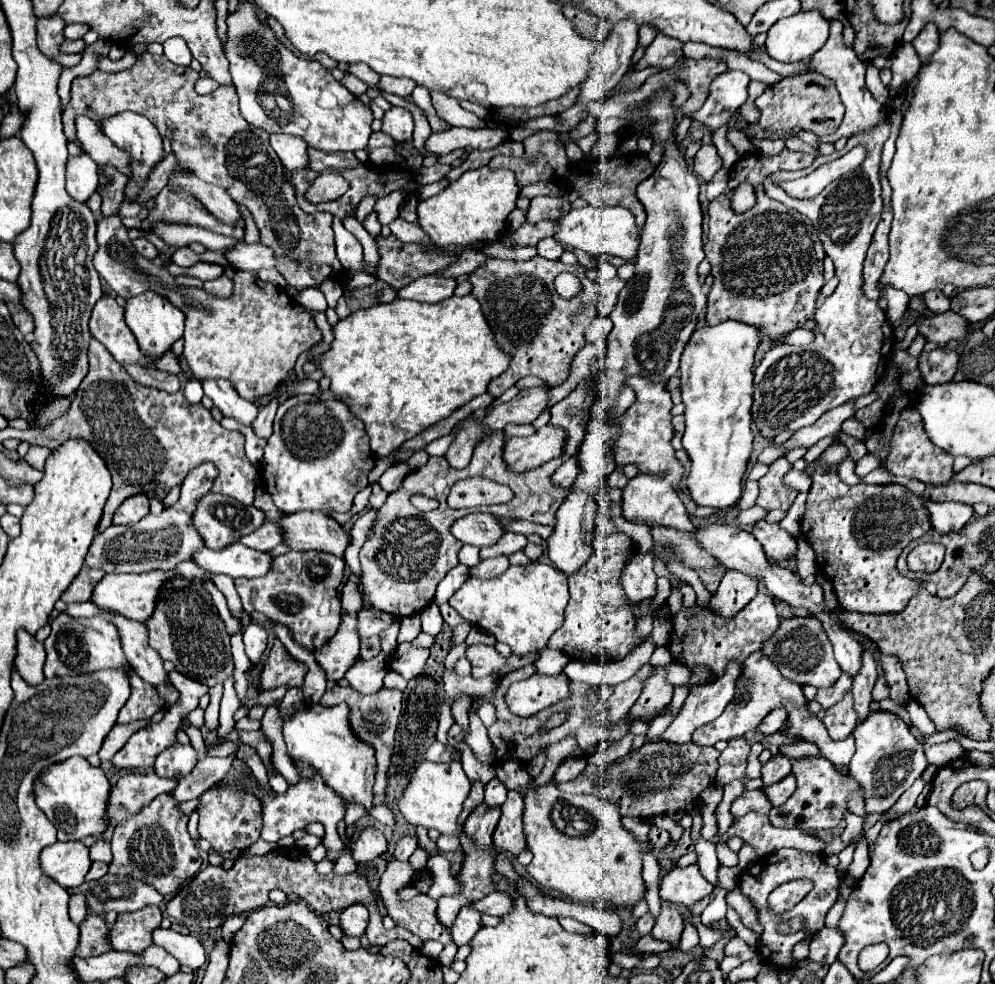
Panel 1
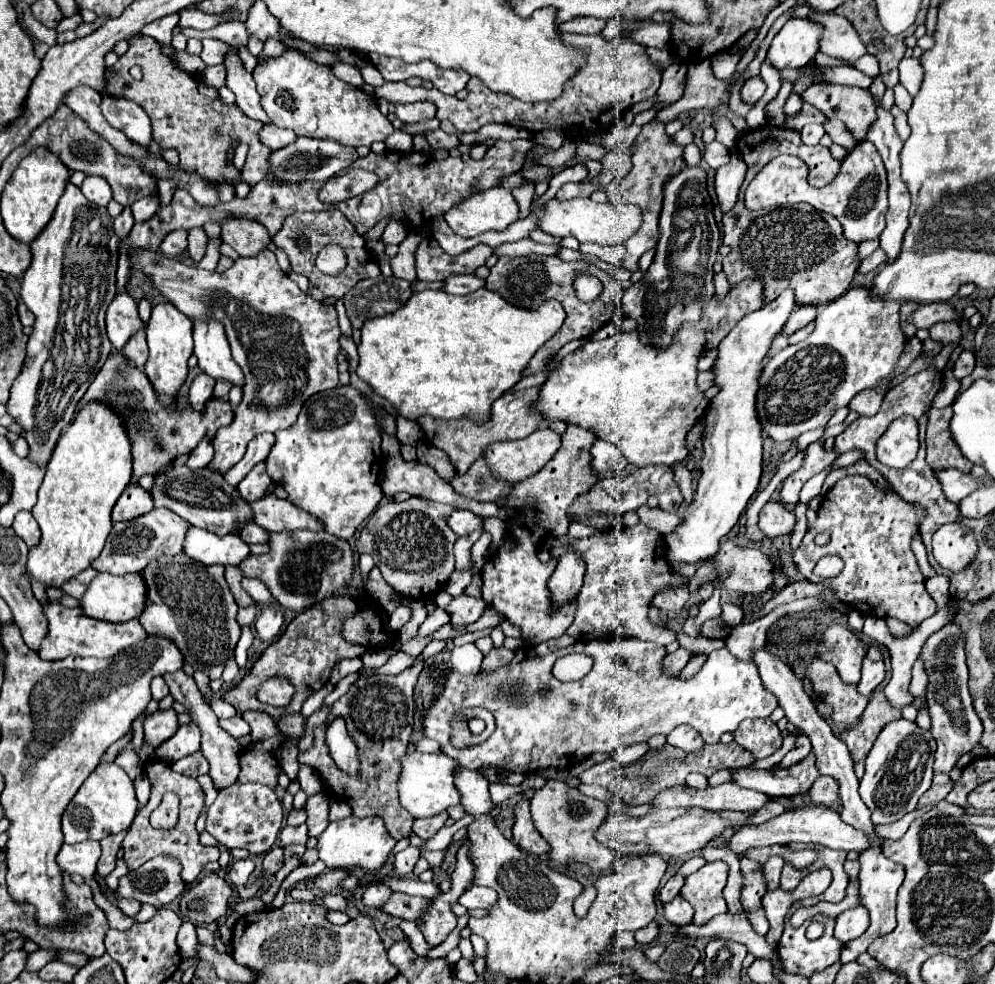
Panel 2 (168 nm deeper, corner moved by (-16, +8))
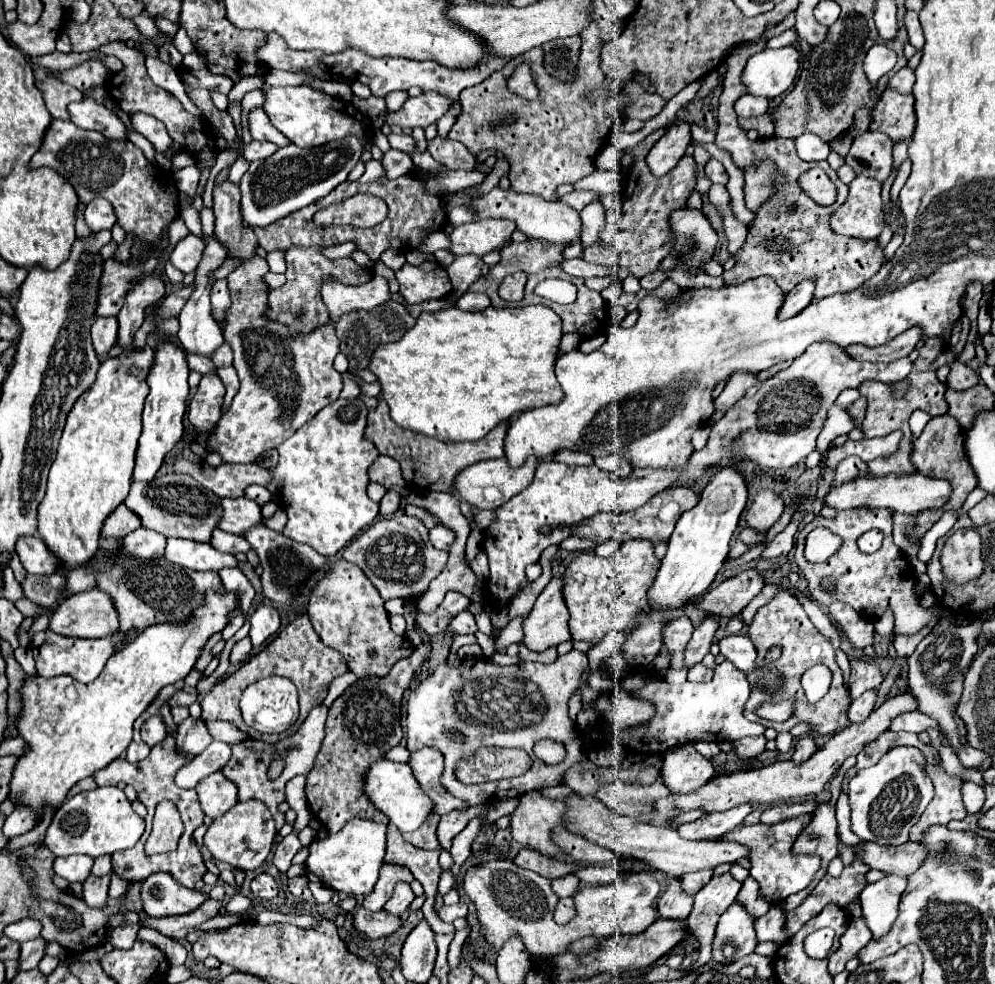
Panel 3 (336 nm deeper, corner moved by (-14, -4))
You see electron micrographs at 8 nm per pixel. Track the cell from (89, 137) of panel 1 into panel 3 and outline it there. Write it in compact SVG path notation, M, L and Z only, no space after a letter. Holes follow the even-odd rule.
M46 77L42 81L36 81L36 87L44 95L44 103L54 119L64 119L64 121L70 119L70 115L66 111L68 103L80 101L84 97L76 87L66 85L54 77Z

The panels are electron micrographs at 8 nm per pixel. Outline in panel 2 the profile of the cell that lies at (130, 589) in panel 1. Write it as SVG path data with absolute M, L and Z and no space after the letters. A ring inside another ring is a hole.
M100 573L88 585L86 595L80 599L80 605L82 605L84 613L90 615L90 617L122 623L122 621L136 619L140 615L140 611L144 611L146 599L148 599L148 587L144 583L142 573L132 573L132 575L108 575L108 573Z

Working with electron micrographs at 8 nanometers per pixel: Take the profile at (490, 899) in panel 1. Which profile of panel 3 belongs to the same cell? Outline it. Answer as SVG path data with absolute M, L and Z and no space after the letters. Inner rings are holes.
M460 901L460 903L456 903L456 905L442 905L440 909L438 909L438 917L442 919L442 921L448 921L448 923L452 923L454 919L458 919L458 917L466 917L466 905Z

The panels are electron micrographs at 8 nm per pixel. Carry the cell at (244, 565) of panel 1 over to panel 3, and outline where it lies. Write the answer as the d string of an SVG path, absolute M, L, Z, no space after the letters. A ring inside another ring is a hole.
M168 539L166 559L194 571L220 571L222 567L236 567L236 557L216 551L210 543L190 539Z

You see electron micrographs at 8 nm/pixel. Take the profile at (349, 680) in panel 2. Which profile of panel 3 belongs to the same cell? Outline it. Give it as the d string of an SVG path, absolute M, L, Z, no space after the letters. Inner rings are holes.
M298 775L298 777L288 781L288 785L286 785L286 801L298 813L296 823L292 825L292 831L300 833L308 825L308 821L312 817L310 811L308 811L308 805L306 805L306 797L304 797L304 775Z

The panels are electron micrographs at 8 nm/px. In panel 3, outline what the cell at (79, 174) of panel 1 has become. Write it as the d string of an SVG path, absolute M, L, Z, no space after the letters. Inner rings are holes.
M98 197L92 203L86 205L84 209L84 221L92 231L102 231L102 229L112 229L116 223L114 207L110 207L110 201Z

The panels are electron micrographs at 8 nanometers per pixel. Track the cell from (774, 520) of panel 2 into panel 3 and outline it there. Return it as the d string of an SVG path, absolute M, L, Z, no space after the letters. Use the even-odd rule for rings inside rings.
M758 491L746 513L746 523L758 531L768 531L782 515L784 501L774 491Z

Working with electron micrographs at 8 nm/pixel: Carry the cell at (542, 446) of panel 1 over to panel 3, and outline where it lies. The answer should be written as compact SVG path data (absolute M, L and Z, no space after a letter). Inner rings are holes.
M530 457L530 459L526 459L526 463L522 467L514 469L506 463L506 459L478 461L458 473L458 477L454 479L454 489L462 501L466 501L478 509L498 509L502 503L506 503L506 499L514 497L518 491L522 491L522 487L526 487L530 483L530 479L534 477L534 471L536 471L536 463L538 461L534 461L534 457Z

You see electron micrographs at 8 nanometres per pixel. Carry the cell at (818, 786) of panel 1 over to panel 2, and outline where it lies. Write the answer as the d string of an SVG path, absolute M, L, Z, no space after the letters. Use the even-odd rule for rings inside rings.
M820 775L816 783L806 793L808 801L812 805L824 805L824 807L836 807L840 803L840 783L828 775Z

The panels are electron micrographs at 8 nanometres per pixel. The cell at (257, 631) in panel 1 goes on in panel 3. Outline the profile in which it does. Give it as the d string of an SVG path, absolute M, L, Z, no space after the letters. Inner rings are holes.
M260 605L250 615L250 639L254 647L260 647L268 637L272 637L280 629L280 615L272 605Z

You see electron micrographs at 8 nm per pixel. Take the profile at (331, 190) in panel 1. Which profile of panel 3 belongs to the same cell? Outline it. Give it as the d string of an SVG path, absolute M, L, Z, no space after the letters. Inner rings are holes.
M354 195L340 203L330 205L314 215L314 225L352 225L352 227L374 227L386 219L388 207L374 195Z

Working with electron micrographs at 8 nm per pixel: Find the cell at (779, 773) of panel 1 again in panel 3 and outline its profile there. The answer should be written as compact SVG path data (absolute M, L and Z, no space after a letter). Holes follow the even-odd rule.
M800 737L796 743L796 751L792 755L794 763L802 763L806 759L810 759L816 753L816 743L812 737Z

